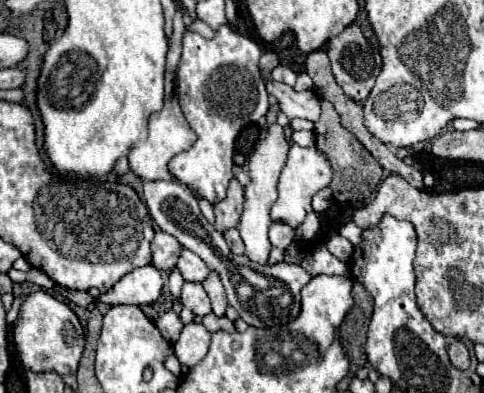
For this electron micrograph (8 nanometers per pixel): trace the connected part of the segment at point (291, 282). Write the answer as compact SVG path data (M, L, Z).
M145 181L143 197L153 221L161 231L179 239L179 243L199 255L205 265L219 273L219 279L225 287L229 305L239 313L239 317L251 327L279 327L287 325L299 317L301 309L301 289L311 281L311 275L301 265L277 263L277 265L259 265L249 261L245 255L233 255L219 231L203 217L197 199L189 193L187 187L177 181Z

